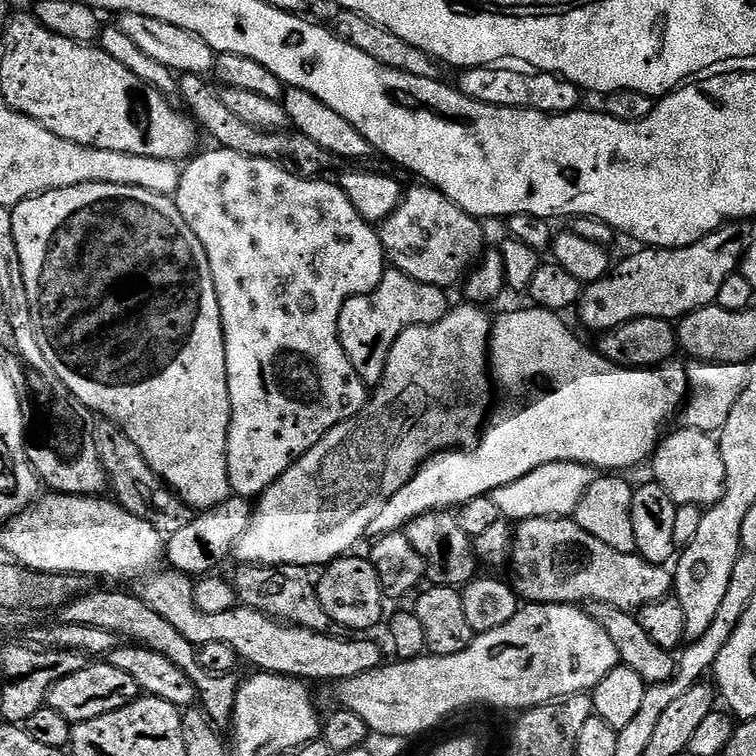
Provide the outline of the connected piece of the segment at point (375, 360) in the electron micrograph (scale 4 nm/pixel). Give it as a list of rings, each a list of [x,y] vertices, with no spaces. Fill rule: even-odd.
[[[385,270],[374,291],[347,300],[338,318],[338,334],[342,350],[346,350],[346,358],[350,358],[350,366],[354,366],[358,378],[369,386],[379,384],[394,342],[406,330],[419,324],[433,324],[444,317],[450,310],[448,296],[443,288],[418,282],[395,270]]]

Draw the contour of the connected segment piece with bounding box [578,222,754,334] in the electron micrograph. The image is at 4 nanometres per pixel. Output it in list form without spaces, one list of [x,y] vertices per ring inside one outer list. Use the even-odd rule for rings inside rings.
[[[729,222],[703,236],[685,248],[650,248],[641,247],[640,252],[628,256],[620,265],[613,267],[608,275],[603,276],[598,282],[587,285],[581,291],[578,313],[580,320],[595,334],[603,334],[612,328],[622,326],[638,318],[662,318],[663,320],[679,321],[689,316],[699,308],[711,308],[718,298],[718,290],[726,278],[737,275],[740,261],[743,260],[748,243],[754,239],[754,232],[748,229],[744,222]]]

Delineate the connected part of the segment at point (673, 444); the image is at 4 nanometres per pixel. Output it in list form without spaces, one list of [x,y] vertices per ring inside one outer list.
[[[683,426],[677,428],[677,432],[669,440],[667,437],[651,457],[655,483],[664,487],[677,506],[695,504],[707,510],[720,501],[726,490],[726,466],[722,462],[720,445],[715,435]]]

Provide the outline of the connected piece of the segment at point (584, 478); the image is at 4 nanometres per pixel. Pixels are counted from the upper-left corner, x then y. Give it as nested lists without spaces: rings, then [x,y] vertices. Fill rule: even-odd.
[[[546,462],[546,466],[538,466],[538,470],[530,470],[530,474],[522,474],[522,478],[506,486],[498,486],[498,490],[494,490],[490,495],[494,506],[498,506],[501,517],[509,522],[534,518],[572,518],[578,510],[578,502],[582,502],[582,494],[590,490],[597,475],[597,469],[588,464]]]

